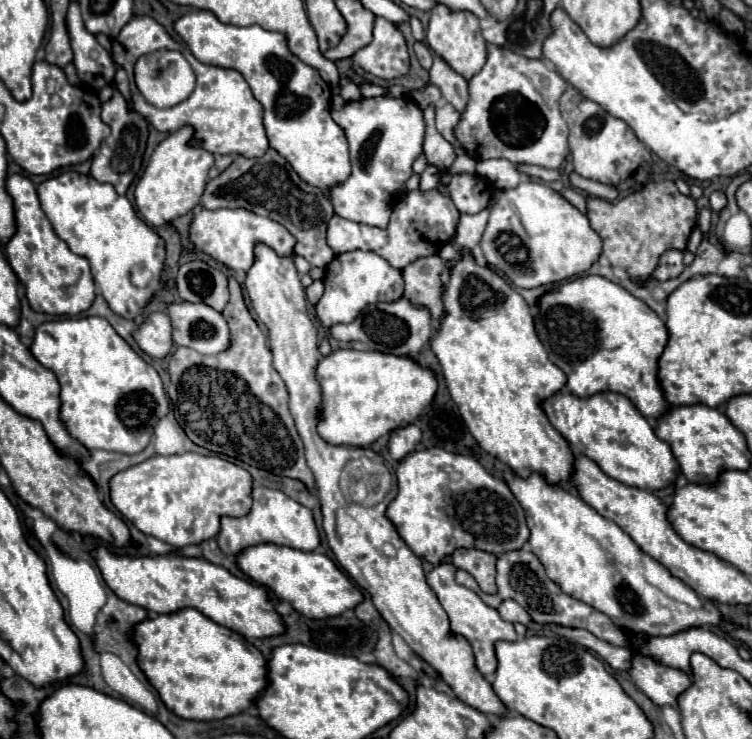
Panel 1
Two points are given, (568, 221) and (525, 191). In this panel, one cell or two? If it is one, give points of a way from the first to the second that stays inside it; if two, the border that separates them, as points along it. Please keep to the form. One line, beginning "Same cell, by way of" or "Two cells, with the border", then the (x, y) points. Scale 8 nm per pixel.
Same cell, by way of (561, 229)

